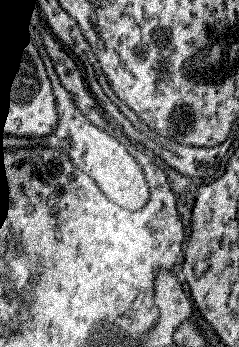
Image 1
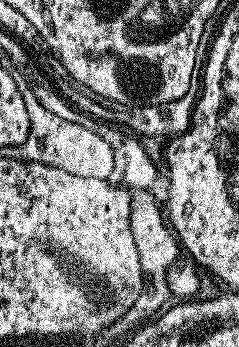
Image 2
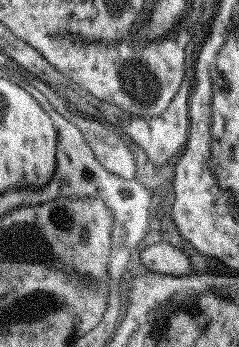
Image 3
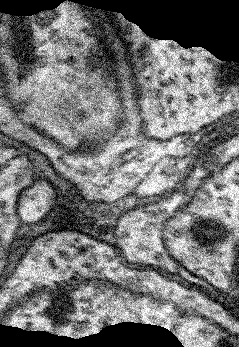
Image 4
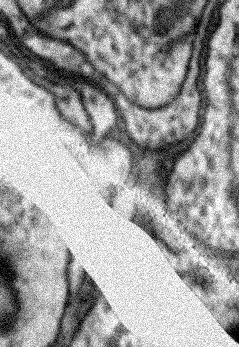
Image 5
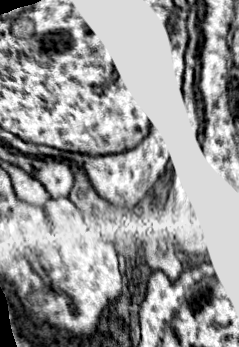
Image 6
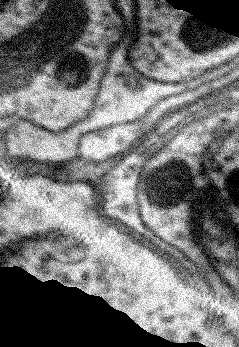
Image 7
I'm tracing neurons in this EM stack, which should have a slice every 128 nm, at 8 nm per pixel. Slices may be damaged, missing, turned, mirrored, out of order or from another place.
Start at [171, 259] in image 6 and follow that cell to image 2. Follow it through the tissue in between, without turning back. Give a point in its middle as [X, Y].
[182, 278]

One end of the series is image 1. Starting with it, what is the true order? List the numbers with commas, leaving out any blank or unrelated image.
1, 2, 7, 3, 4, 5, 6

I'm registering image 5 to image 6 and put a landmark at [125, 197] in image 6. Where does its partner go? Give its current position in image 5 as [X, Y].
[143, 148]

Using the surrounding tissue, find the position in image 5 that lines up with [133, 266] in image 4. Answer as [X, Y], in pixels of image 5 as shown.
[200, 116]

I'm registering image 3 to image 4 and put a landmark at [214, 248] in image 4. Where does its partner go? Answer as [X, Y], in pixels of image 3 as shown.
[149, 72]

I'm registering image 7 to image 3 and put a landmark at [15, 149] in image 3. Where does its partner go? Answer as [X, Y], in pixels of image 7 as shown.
[151, 40]

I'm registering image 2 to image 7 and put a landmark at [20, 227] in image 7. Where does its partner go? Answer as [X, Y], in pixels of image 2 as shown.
[225, 227]

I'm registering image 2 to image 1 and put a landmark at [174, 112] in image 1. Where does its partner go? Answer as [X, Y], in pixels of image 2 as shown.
[129, 71]

